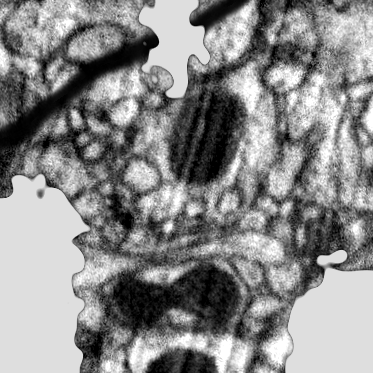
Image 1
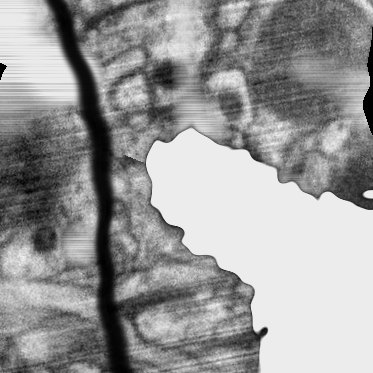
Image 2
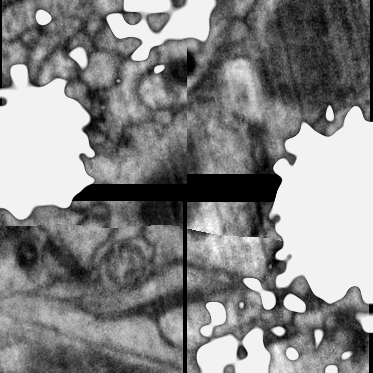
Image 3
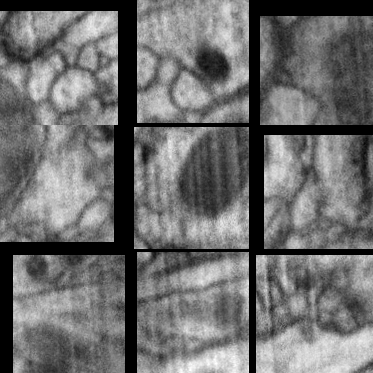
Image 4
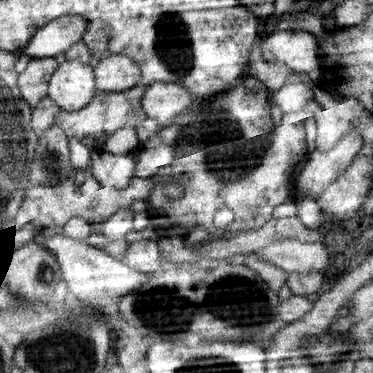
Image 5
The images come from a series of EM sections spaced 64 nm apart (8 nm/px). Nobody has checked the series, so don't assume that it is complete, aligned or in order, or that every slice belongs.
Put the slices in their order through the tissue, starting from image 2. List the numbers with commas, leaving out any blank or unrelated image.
2, 3, 4, 1, 5

